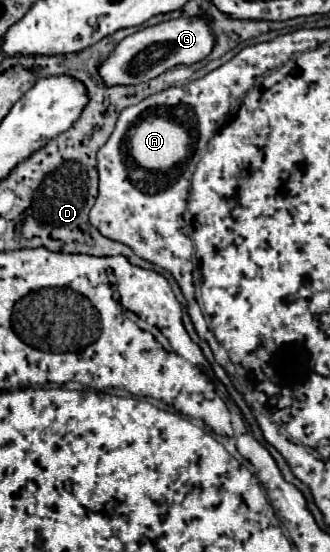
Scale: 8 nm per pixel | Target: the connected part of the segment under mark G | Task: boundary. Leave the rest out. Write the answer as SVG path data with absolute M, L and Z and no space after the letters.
M178 17L170 21L162 21L154 27L146 27L136 31L134 35L128 35L122 39L114 51L100 63L98 75L102 77L102 83L106 87L116 85L140 85L146 83L164 71L176 67L176 65L192 65L196 61L202 61L214 45L214 37L210 33L210 27L206 19L202 17Z

